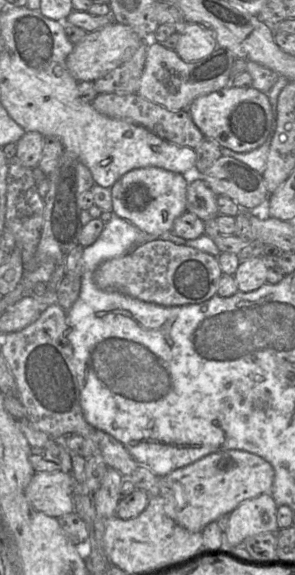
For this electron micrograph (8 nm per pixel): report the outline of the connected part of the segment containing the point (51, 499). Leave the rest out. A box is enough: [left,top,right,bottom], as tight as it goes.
[25,471,73,518]

